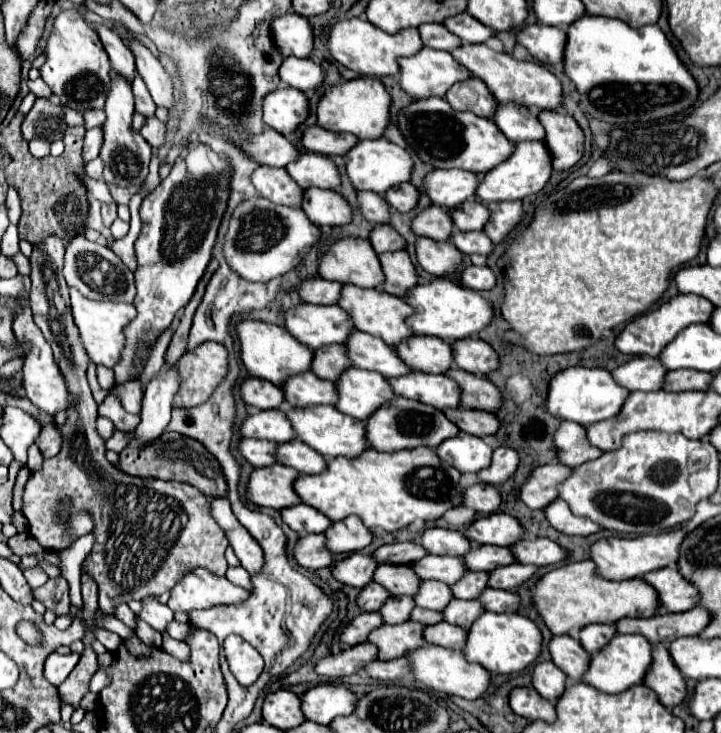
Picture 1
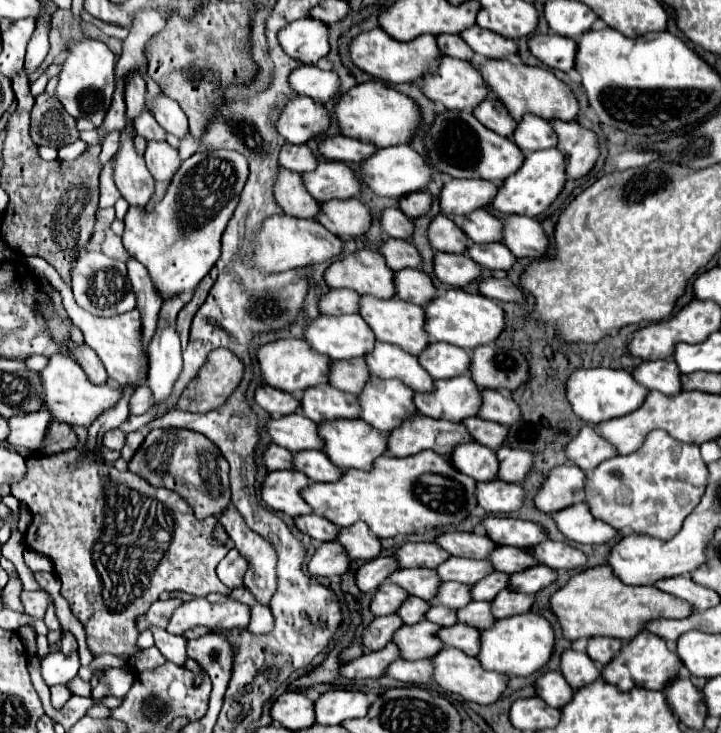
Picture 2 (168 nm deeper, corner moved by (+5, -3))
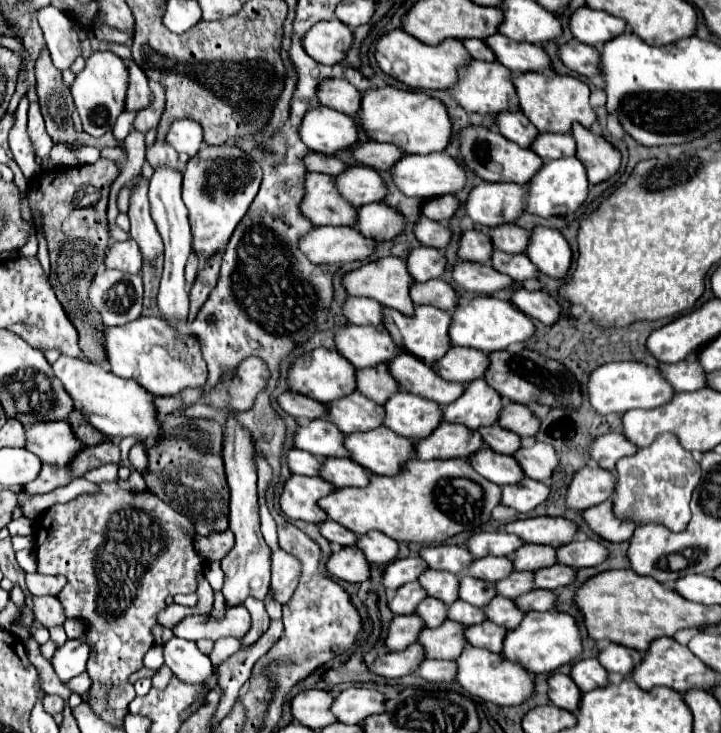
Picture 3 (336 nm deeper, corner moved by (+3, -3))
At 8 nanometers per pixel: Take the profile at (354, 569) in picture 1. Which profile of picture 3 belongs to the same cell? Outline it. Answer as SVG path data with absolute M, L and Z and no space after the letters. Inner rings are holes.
M405 557L405 559L397 559L393 563L387 565L385 573L383 573L383 585L389 591L397 591L397 587L409 583L409 581L417 581L419 575L427 569L427 563L423 563L423 559L417 557Z

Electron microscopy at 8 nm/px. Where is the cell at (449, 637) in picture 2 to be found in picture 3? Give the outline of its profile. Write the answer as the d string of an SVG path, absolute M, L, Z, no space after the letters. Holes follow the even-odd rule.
M491 621L479 623L479 625L473 625L473 627L465 629L465 639L467 639L469 645L483 647L483 649L489 649L489 651L495 651L495 653L503 651L501 645L503 645L505 635L507 635L507 629L497 627Z

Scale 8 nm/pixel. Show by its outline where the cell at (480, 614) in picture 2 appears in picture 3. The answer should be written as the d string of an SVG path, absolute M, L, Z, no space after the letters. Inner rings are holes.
M499 595L493 597L491 603L487 607L483 607L483 611L489 617L489 621L493 621L493 623L505 627L505 629L517 627L523 621L523 615L525 615L515 607L513 599L503 599Z

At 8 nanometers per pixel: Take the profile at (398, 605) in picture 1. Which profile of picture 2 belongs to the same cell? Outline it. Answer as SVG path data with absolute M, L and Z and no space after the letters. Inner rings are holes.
M407 597L401 607L397 609L397 615L403 619L405 625L413 625L413 623L419 623L425 615L425 611L429 609L427 601L423 599L417 599L417 597Z

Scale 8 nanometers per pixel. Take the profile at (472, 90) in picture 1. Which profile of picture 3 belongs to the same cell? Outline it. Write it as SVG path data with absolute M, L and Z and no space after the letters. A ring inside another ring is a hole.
M503 111L495 115L495 123L503 137L511 139L519 147L531 147L531 139L539 135L539 131L533 127L533 123L521 113L521 111Z

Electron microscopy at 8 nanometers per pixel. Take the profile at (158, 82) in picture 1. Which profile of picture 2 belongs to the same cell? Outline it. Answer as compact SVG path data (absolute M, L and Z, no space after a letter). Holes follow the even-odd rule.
M163 91L157 97L147 97L147 109L153 113L157 123L167 133L173 133L179 139L189 135L189 125L187 125L185 113L181 111L179 103L169 99L167 95L163 95Z

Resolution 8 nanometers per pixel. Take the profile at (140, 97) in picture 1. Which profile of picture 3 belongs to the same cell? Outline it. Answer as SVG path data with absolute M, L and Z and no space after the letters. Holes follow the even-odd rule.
M155 141L155 145L147 149L147 161L151 163L153 169L161 167L161 165L167 165L167 167L177 167L177 171L181 171L177 151L171 145L167 145L165 141L163 143Z

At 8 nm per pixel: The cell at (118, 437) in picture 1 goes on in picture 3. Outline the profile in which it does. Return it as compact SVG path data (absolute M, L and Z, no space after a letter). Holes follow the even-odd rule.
M137 443L137 445L133 445L133 449L131 449L131 453L129 453L129 461L133 463L133 467L141 473L141 471L147 471L147 453L145 453L145 449L141 447L141 443Z

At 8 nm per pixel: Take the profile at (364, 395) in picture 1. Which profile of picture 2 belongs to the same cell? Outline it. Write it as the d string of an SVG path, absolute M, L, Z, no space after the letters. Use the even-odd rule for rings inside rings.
M371 377L357 399L361 405L359 419L383 433L389 433L391 427L395 429L415 411L413 389L405 387L397 379Z

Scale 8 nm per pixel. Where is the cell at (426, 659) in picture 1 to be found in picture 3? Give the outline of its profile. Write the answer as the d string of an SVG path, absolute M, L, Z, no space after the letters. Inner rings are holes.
M467 645L461 657L457 659L457 665L459 665L459 673L457 673L459 685L467 689L471 695L481 697L483 701L495 705L521 705L535 693L533 675L529 671L523 671L519 663L511 663L509 659L503 659L503 655Z

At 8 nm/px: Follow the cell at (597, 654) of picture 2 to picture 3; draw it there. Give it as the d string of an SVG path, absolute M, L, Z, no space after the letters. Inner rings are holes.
M607 643L607 647L603 647L599 653L599 663L609 673L629 675L641 663L641 653L617 643Z

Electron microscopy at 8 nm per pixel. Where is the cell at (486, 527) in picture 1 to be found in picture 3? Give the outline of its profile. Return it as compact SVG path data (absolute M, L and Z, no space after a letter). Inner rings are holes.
M533 517L517 519L503 527L507 533L519 535L527 543L543 543L551 547L561 547L573 541L577 525L565 517Z

